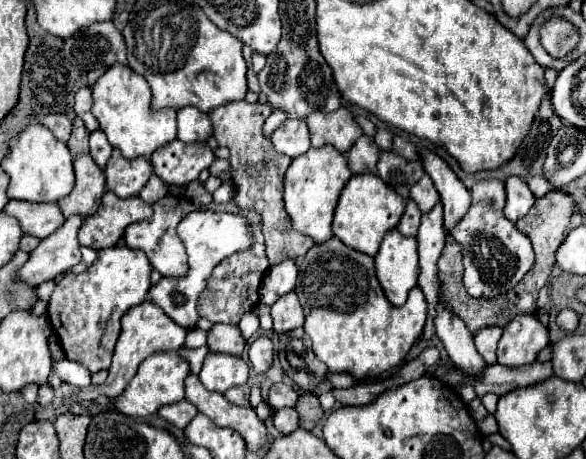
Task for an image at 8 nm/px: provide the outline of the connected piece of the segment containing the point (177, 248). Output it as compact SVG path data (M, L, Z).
M166 195L160 201L154 203L154 213L152 217L132 223L126 227L124 231L124 241L128 247L132 249L140 249L146 253L150 265L160 273L160 275L170 275L170 277L182 277L188 271L188 255L184 251L182 241L176 235L176 225L180 223L180 219L194 211L194 203L184 199L184 197L174 197L174 195Z

